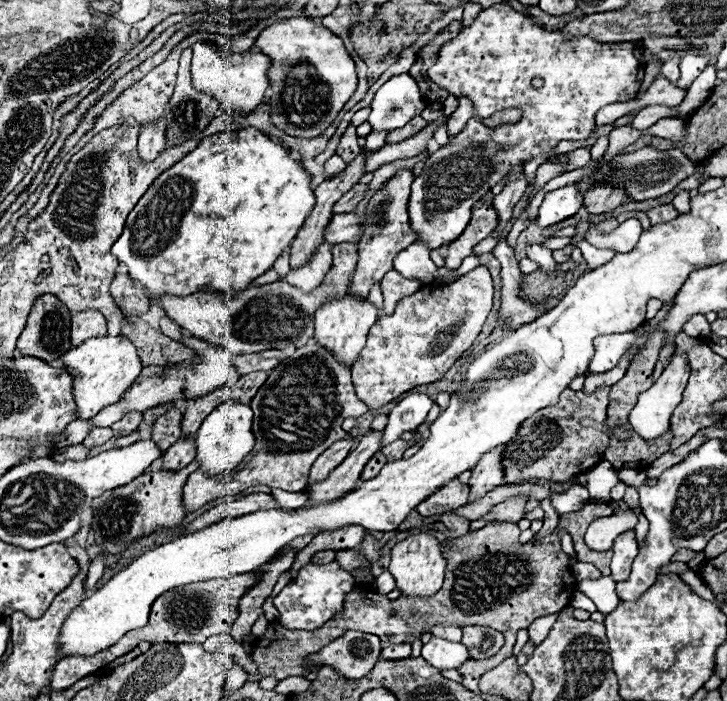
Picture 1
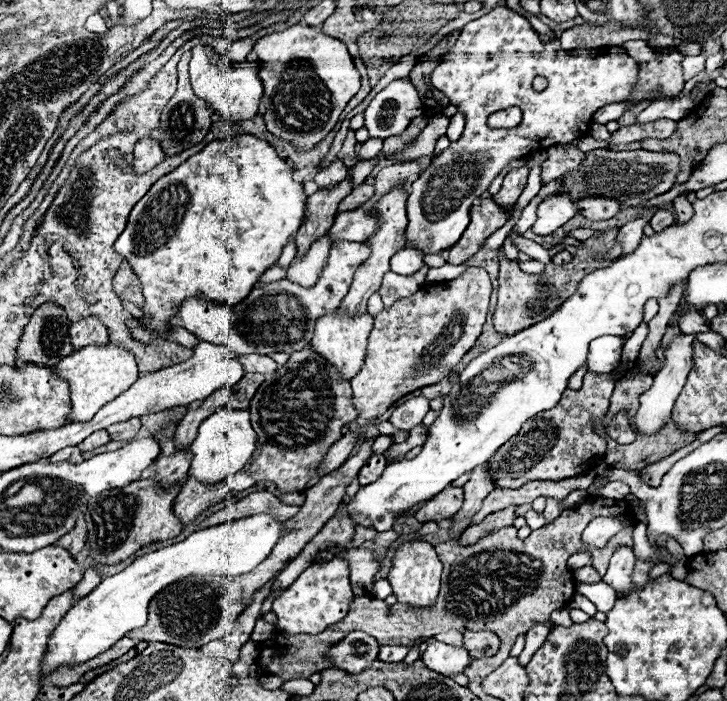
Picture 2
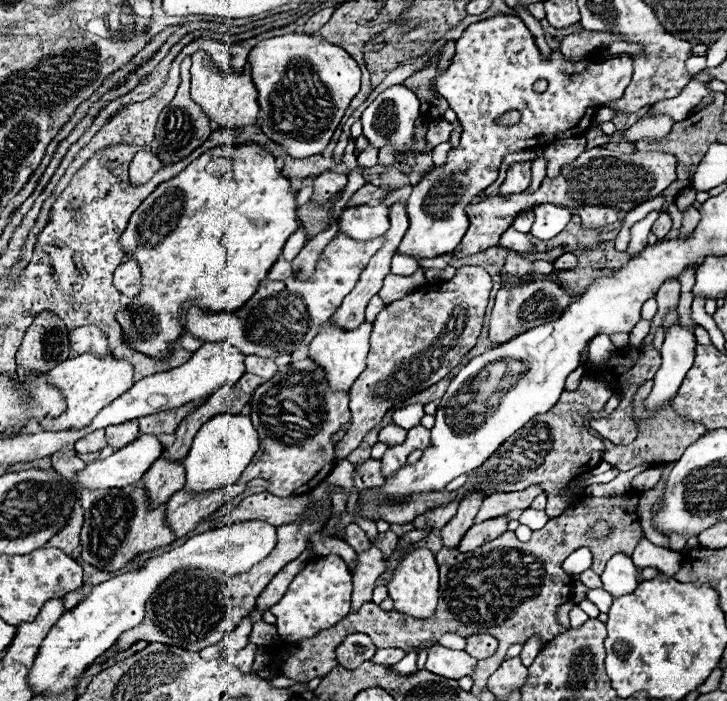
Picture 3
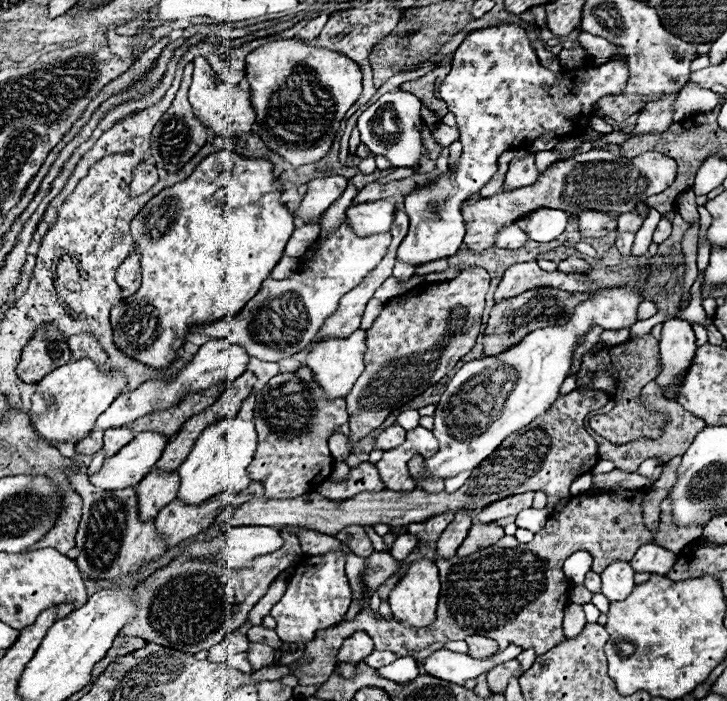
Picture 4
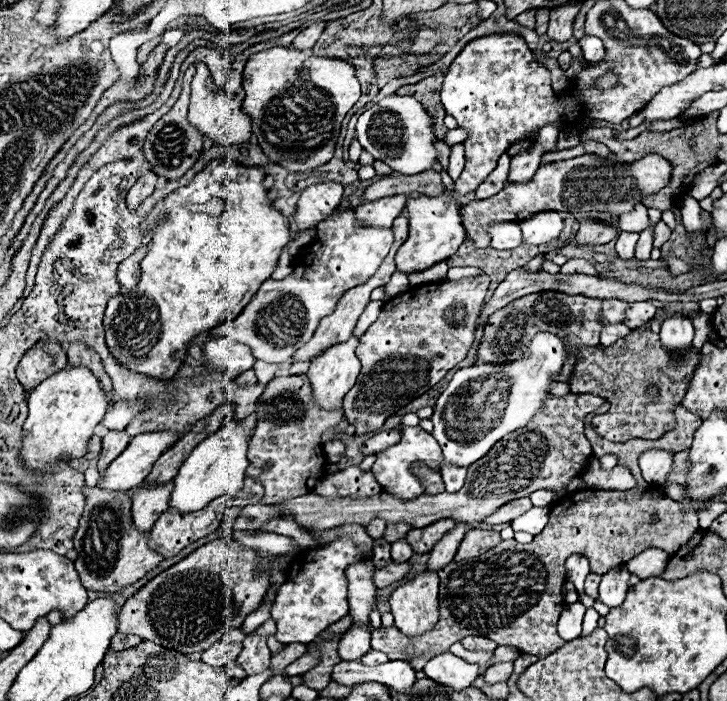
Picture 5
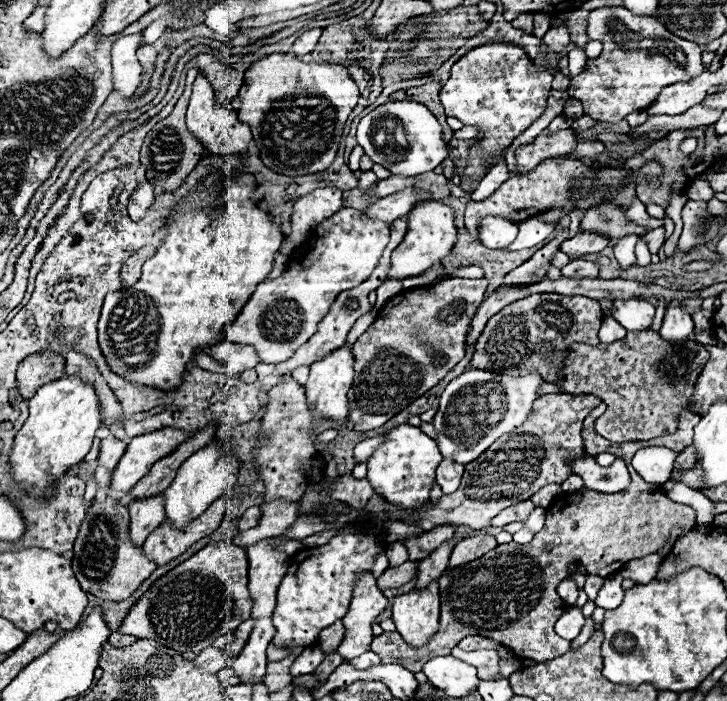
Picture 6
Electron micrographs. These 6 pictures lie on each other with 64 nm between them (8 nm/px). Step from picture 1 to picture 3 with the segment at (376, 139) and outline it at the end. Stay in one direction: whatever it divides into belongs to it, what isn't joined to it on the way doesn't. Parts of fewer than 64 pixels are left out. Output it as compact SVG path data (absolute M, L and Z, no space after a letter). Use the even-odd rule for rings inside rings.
M368 146L362 154L358 154L358 166L360 168L372 168L376 164L376 158L378 158L378 150Z

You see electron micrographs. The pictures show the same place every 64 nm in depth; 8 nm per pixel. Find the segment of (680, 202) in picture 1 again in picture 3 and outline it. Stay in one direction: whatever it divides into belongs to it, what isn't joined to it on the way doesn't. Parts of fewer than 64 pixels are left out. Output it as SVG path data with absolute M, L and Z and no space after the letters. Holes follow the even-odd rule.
M688 208L686 212L684 212L684 222L682 222L682 230L680 230L680 236L690 236L694 230L694 226L698 226L698 222L700 222L700 212L696 210L696 208Z

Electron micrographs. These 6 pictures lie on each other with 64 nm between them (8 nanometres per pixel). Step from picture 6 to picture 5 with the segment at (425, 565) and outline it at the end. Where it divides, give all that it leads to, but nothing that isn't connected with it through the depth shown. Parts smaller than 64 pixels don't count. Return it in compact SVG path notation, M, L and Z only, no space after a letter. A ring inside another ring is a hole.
M456 524L456 528L452 532L448 532L430 552L430 558L426 562L426 570L428 572L438 572L440 568L444 568L446 564L450 564L450 560L454 558L464 534L466 534L468 526L466 524Z

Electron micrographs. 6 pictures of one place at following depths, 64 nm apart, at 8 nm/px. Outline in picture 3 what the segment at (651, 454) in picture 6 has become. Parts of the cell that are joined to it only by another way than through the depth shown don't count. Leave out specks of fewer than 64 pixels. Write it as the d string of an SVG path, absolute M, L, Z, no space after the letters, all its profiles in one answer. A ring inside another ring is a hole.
M644 464L644 466L636 466L628 472L621 472L614 480L606 484L592 484L586 489L584 493L587 496L592 497L615 497L625 495L631 490L632 478L638 474L638 472L646 472L650 468L650 464Z

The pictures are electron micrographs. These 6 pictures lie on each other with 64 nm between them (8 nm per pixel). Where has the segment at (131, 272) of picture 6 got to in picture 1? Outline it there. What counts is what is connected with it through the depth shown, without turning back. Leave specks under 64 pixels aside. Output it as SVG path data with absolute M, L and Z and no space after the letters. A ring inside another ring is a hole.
M118 274L110 286L110 292L126 314L144 314L150 308L150 298L136 286L130 274Z

